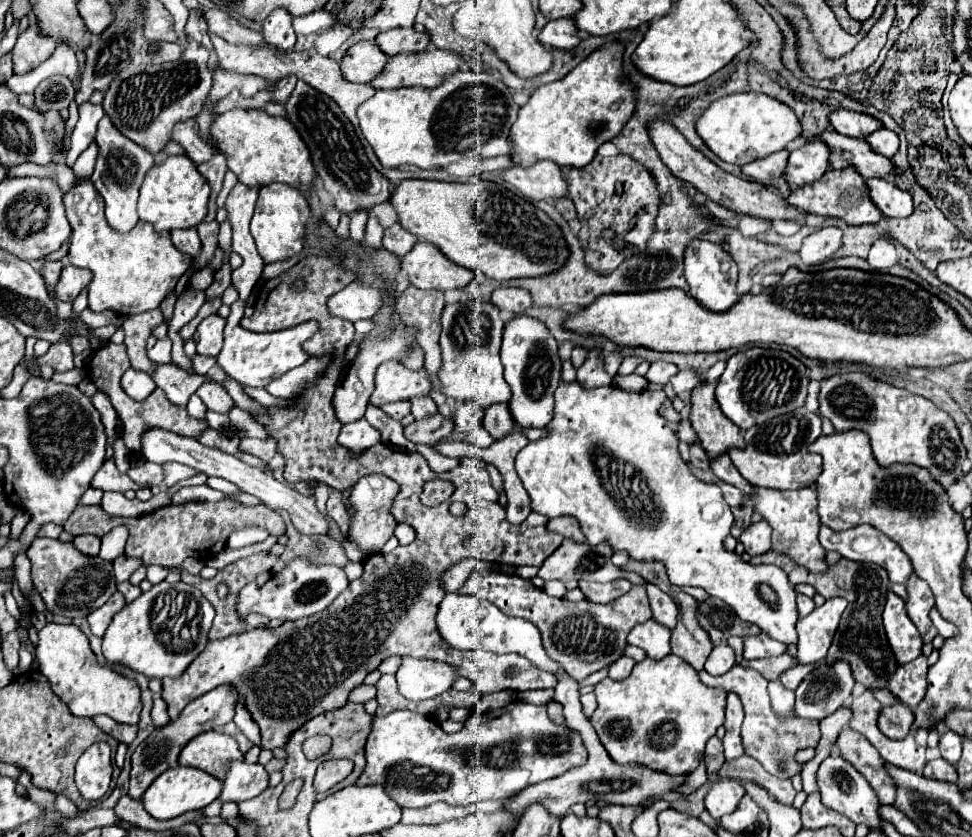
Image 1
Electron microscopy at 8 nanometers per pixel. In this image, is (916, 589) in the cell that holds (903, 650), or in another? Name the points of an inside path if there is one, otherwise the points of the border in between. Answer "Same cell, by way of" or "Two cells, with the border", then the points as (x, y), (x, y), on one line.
Two cells, with the border (904, 599), (907, 613), (909, 614), (911, 621), (913, 621), (913, 623), (917, 626), (917, 629), (920, 631), (924, 643)

